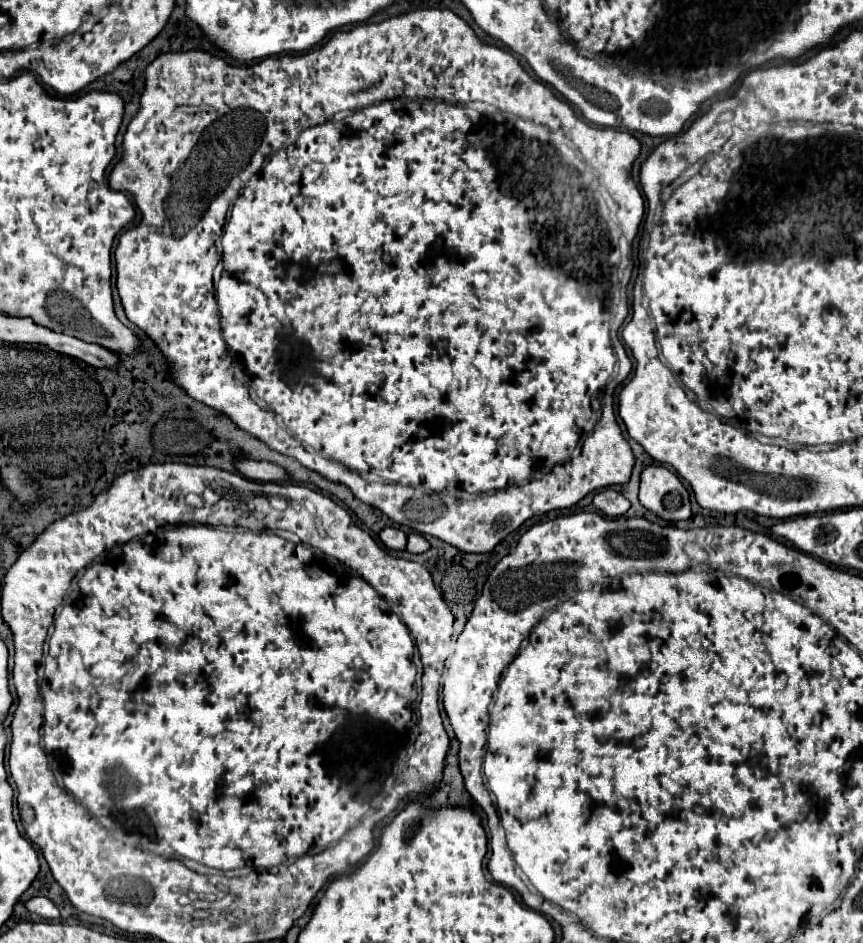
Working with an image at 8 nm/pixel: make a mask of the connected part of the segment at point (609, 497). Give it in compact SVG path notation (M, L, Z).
M613 488L597 492L595 498L593 498L593 504L595 504L595 508L599 508L609 518L623 516L629 510L629 506L631 506L629 500L621 492L617 492Z

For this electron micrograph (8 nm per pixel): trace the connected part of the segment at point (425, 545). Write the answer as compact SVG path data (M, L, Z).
M409 534L409 538L407 538L407 552L419 554L419 552L425 552L425 550L429 550L429 542L421 534Z

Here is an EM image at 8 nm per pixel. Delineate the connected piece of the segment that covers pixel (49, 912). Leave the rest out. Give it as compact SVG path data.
M45 896L29 898L29 900L25 902L25 908L27 908L29 912L35 912L35 914L39 914L39 916L47 918L47 920L59 918L59 910L57 910L57 906L55 906L49 898L45 898Z

